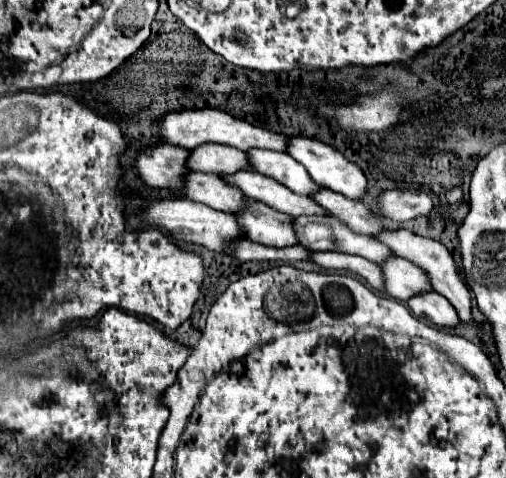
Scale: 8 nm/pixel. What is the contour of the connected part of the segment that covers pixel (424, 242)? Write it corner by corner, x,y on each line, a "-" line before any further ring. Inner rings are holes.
397,229
397,231
381,231
377,233
377,237
381,243
385,243
393,255
397,257
403,257
403,259
409,259
411,263
415,263
417,267
421,267
427,277
429,277
429,283
433,289
437,289
437,293
441,293
443,297
449,299
449,303
453,303
453,307
457,309
457,315
461,321
471,321
471,295
469,295
469,289
467,285
463,283
461,275
459,275
459,269
451,257
451,253
447,251
447,247
435,239
429,239
429,237
421,237
421,235
415,235
411,233
409,229

